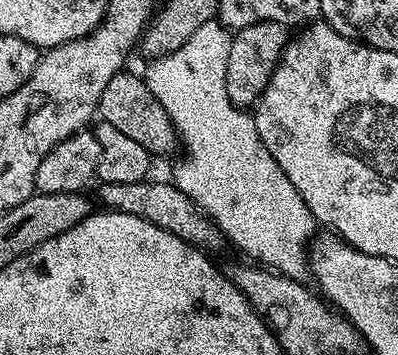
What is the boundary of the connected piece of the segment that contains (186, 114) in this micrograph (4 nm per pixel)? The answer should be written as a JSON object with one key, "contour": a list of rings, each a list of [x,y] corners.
{"contour":[[[214,18],[201,26],[179,49],[147,64],[145,79],[149,90],[157,102],[165,106],[165,114],[169,114],[175,124],[181,148],[187,151],[187,160],[181,161],[175,168],[173,183],[216,224],[228,241],[232,240],[245,255],[252,256],[247,258],[291,280],[302,281],[303,275],[306,277],[309,272],[308,244],[312,239],[311,231],[317,228],[317,221],[307,209],[301,194],[297,194],[293,182],[285,178],[277,162],[265,150],[257,134],[254,115],[235,107],[225,90],[231,38],[232,33]]]}

